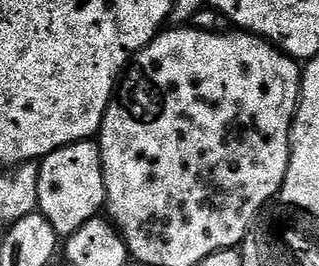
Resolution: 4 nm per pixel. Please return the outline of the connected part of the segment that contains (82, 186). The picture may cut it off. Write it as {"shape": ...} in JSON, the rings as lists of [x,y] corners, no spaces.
{"shape":[[[80,140],[68,144],[46,156],[39,165],[37,207],[43,218],[55,226],[58,237],[73,236],[75,230],[87,226],[87,222],[102,215],[106,203],[100,143]]]}

